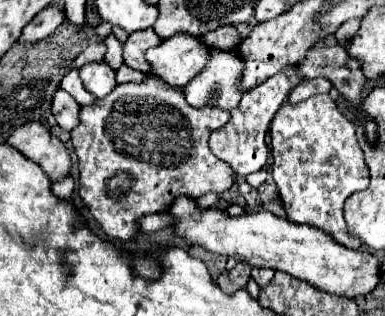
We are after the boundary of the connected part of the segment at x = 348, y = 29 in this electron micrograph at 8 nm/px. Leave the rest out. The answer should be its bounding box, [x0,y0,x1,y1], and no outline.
[335,18,362,45]

